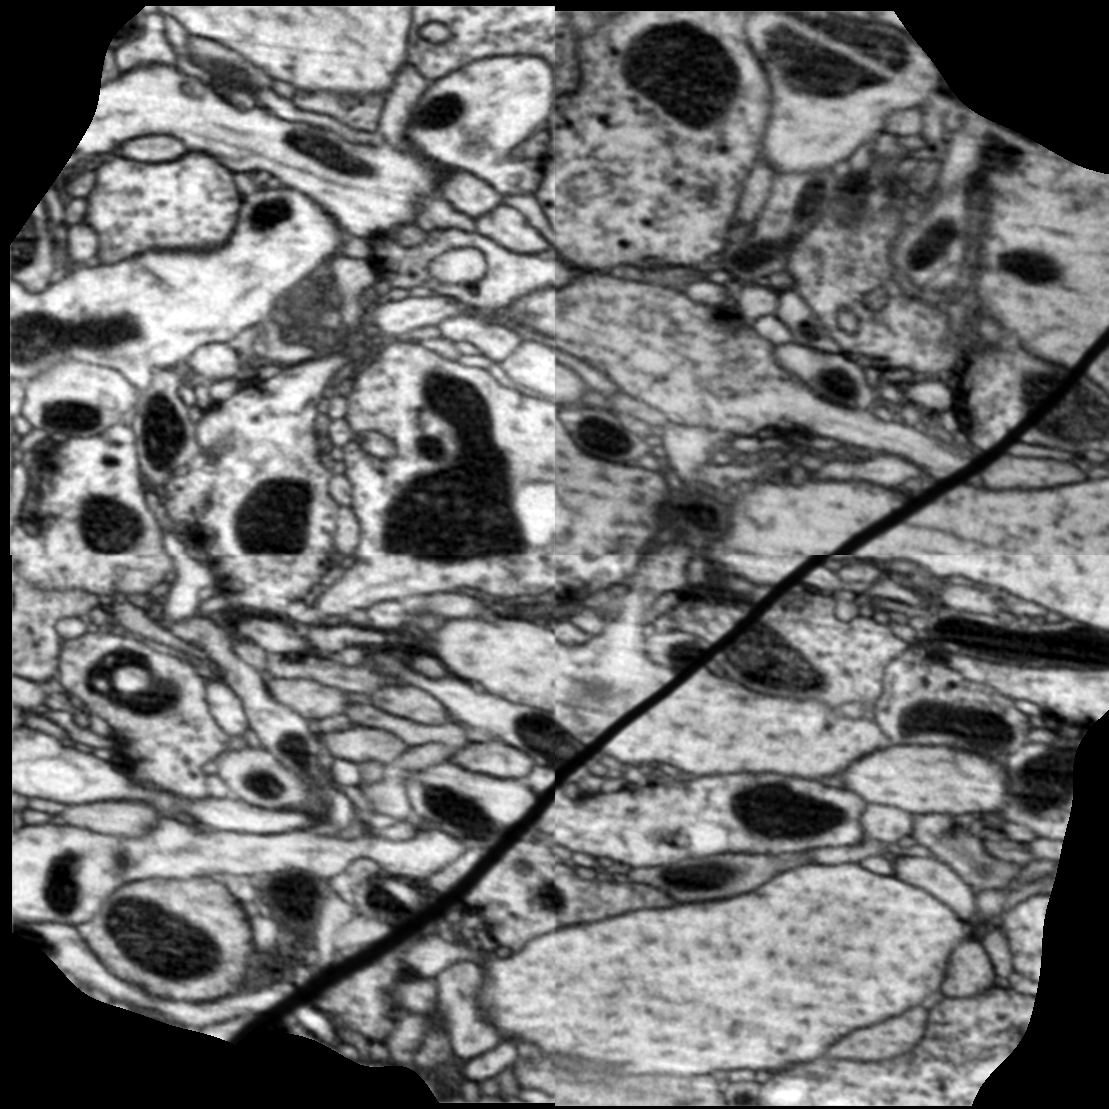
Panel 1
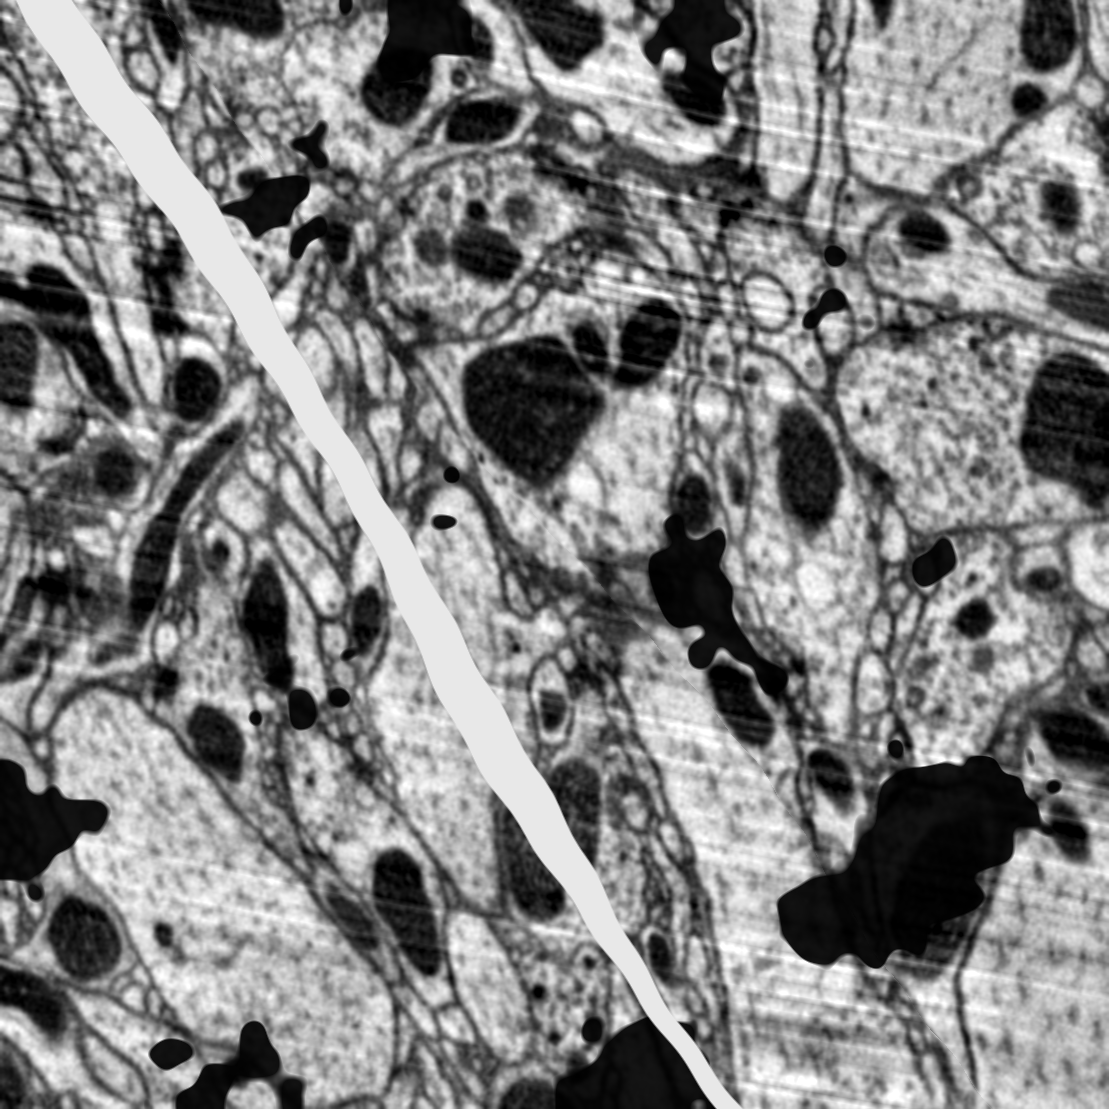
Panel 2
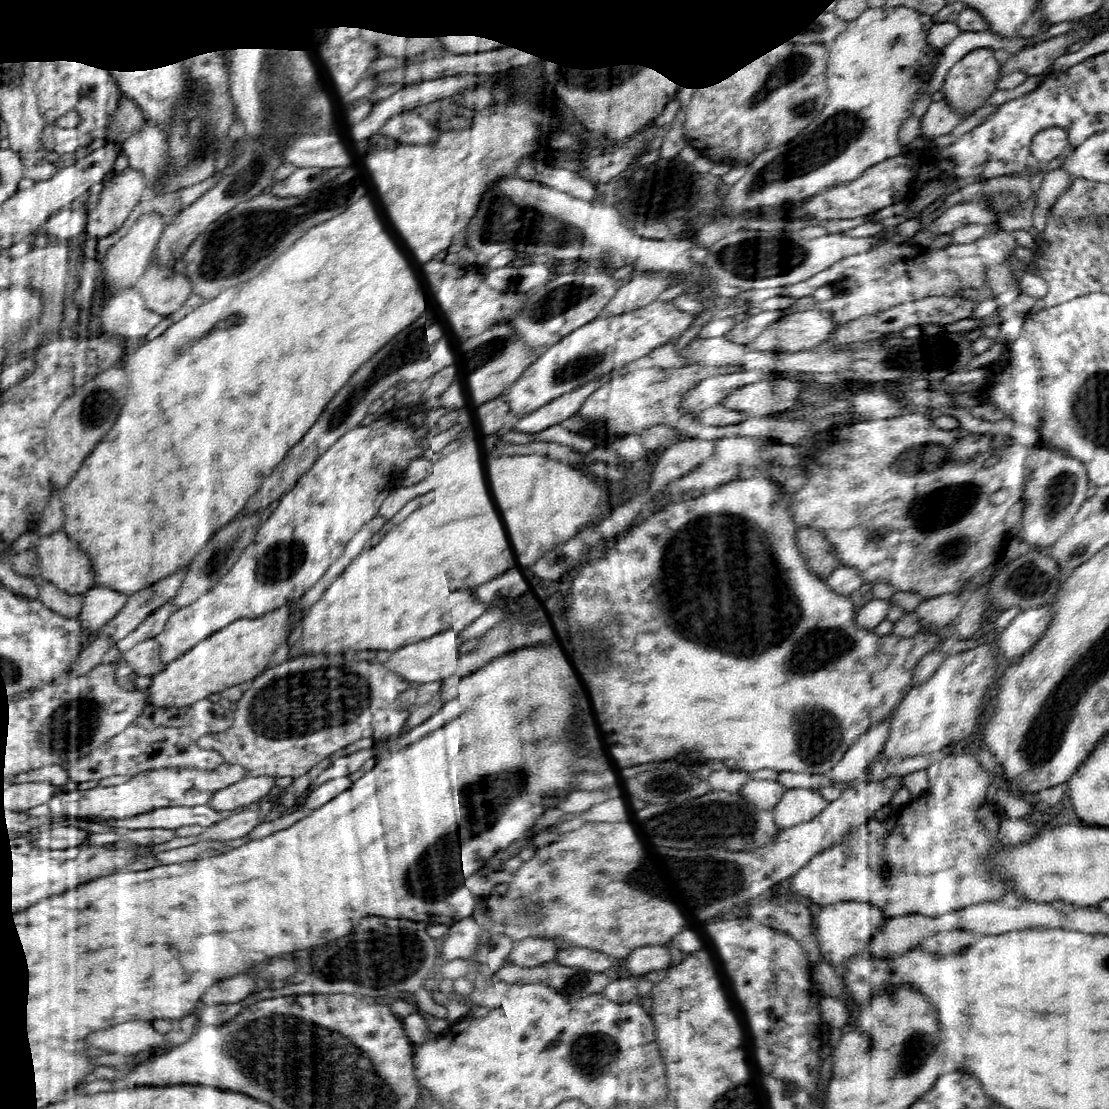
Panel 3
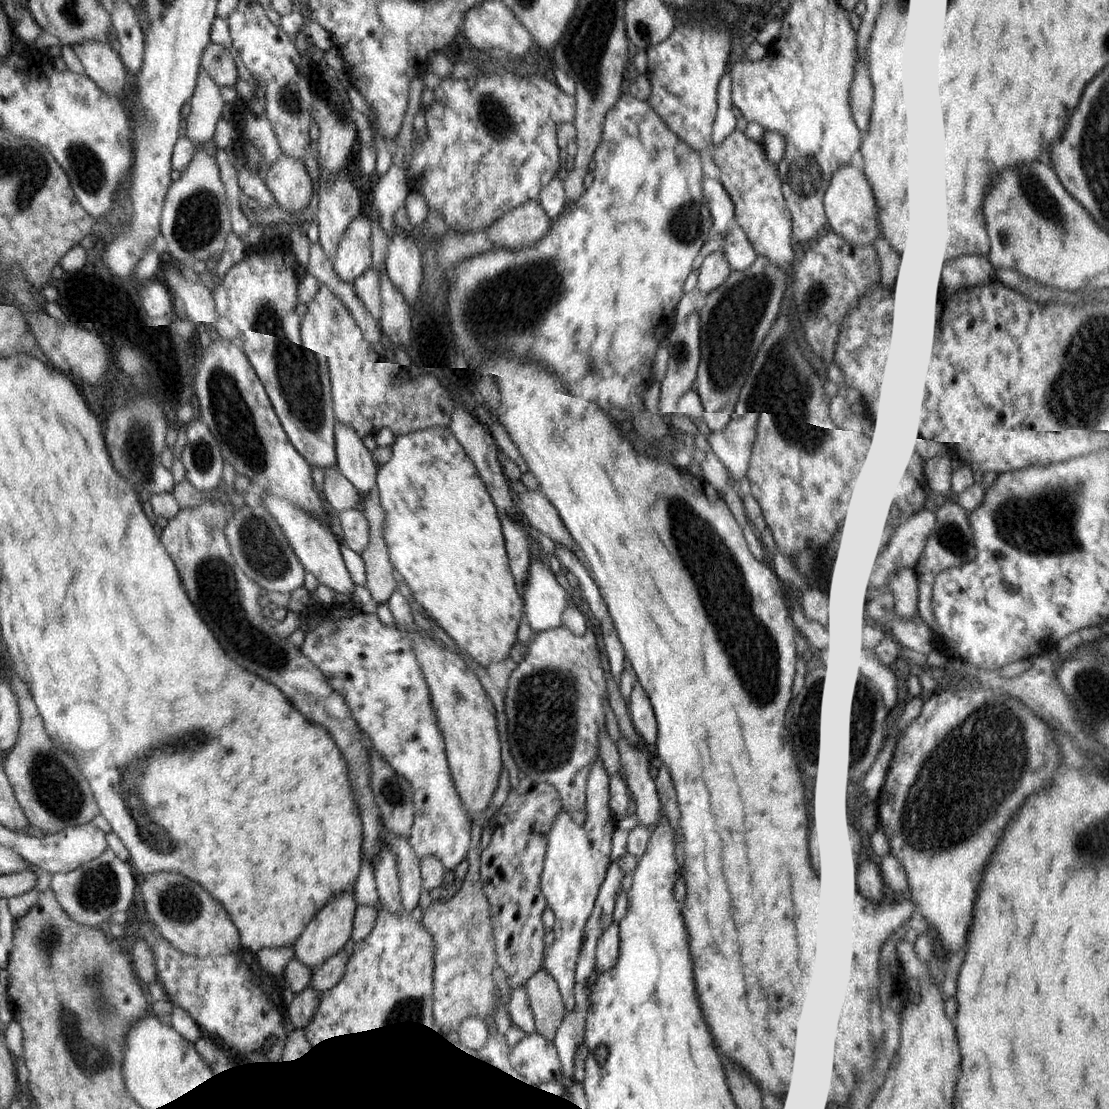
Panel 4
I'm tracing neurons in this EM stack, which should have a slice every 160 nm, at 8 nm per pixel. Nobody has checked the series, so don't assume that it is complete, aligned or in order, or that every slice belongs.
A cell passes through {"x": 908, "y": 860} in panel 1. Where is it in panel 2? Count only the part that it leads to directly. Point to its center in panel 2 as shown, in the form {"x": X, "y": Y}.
{"x": 398, "y": 1104}

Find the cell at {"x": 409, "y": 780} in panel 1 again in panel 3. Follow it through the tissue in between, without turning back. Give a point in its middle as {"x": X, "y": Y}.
{"x": 487, "y": 365}

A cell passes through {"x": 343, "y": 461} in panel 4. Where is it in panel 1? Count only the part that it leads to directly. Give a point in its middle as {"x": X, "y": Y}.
{"x": 356, "y": 745}

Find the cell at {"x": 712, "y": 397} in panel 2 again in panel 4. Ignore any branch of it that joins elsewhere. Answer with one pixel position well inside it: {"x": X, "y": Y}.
{"x": 713, "y": 273}

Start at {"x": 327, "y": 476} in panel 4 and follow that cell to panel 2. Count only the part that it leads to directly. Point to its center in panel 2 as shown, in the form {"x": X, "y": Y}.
{"x": 334, "y": 641}

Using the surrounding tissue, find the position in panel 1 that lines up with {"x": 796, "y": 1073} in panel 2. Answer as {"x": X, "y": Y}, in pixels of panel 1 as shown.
{"x": 1103, "y": 573}

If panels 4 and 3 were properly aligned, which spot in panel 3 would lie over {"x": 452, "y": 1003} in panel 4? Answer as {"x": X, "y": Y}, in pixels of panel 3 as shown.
{"x": 31, "y": 711}

